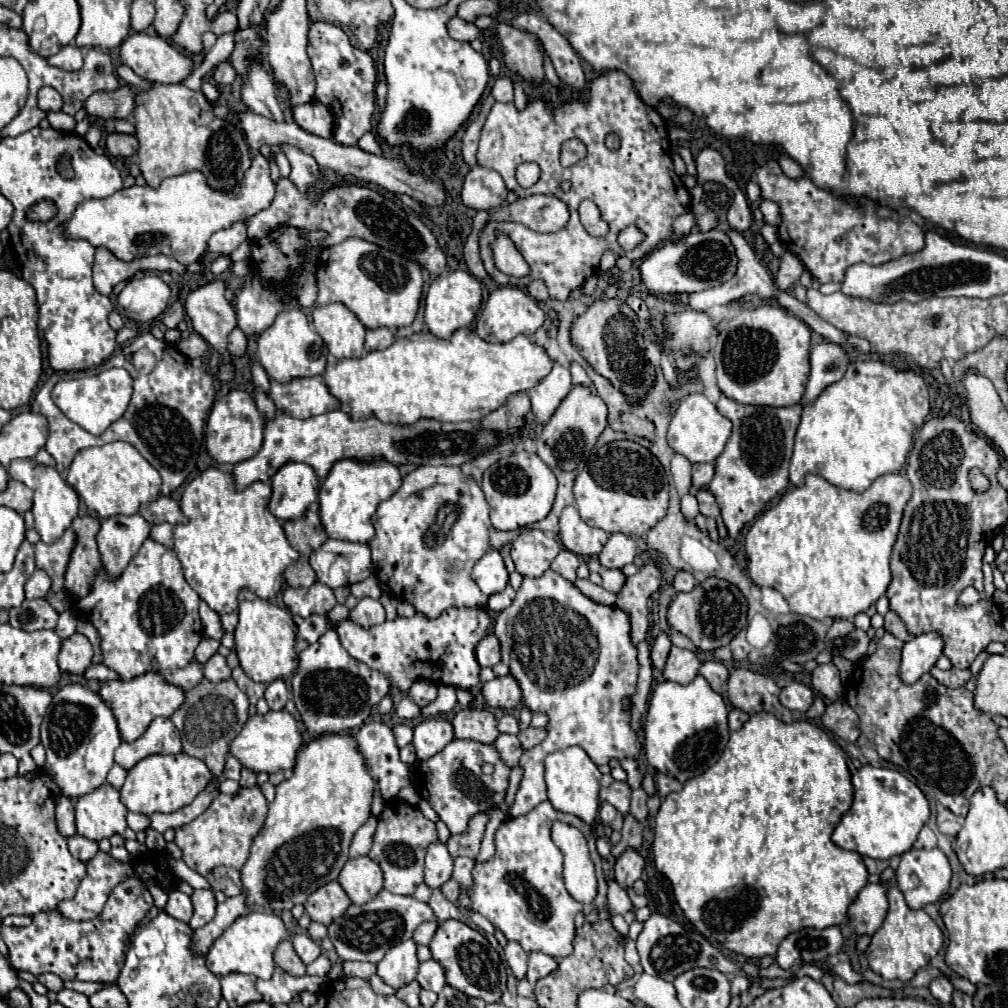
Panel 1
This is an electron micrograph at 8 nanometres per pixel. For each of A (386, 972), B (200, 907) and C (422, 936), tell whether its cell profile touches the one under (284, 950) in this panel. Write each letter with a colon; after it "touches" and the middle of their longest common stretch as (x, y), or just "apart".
A: apart
B: apart
C: apart

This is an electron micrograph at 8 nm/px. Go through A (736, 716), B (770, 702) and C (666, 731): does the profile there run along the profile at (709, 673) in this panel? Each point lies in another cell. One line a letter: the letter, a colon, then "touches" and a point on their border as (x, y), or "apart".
A: apart
B: touches (726, 681)
C: touches (708, 685)

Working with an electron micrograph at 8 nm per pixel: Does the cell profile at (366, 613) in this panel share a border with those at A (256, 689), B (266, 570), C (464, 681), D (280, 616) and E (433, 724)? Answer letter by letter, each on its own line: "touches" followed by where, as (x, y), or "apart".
A: apart
B: apart
C: touches (364, 627)
D: apart
E: apart

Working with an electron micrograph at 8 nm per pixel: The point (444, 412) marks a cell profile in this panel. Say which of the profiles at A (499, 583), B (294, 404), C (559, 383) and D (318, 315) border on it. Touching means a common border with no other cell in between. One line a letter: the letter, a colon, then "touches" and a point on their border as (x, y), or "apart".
A: apart
B: touches (331, 392)
C: touches (543, 378)
D: touches (352, 357)

